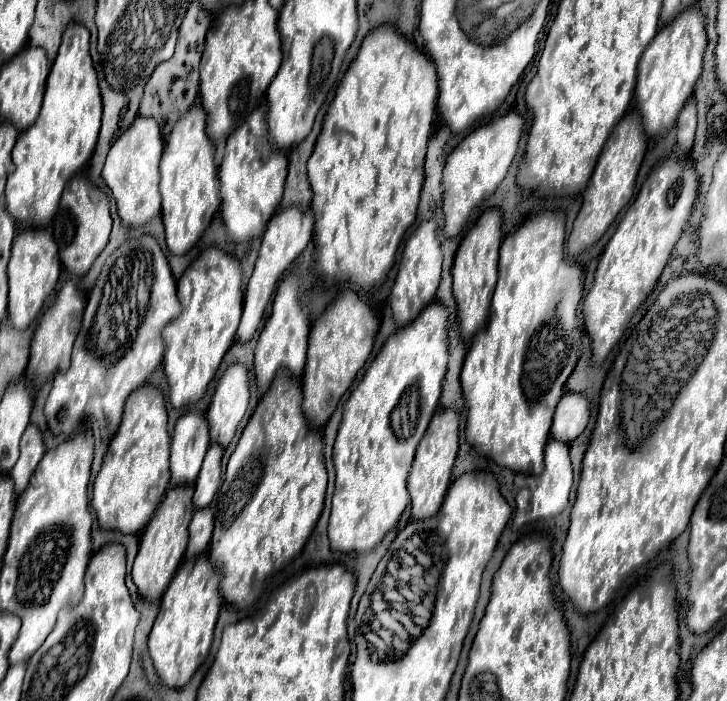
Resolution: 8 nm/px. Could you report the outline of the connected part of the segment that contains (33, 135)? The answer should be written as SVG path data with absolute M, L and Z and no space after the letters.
M71 23L63 33L59 55L47 77L47 91L41 113L13 147L13 173L5 189L5 207L25 227L47 227L59 207L67 181L93 155L101 129L101 95L97 73L89 55L91 33L85 25Z

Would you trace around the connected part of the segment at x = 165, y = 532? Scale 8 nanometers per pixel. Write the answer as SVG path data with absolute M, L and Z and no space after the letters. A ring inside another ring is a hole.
M169 487L169 493L165 493L165 501L161 501L157 513L153 515L153 521L149 521L149 525L141 535L139 553L131 575L139 589L139 595L147 601L159 601L163 597L169 581L173 579L177 567L183 561L183 553L189 539L187 527L195 511L191 497L193 497L193 487L181 487L181 489Z

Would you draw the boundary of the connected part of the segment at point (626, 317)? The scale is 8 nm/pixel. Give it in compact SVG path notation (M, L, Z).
M673 155L657 165L645 179L635 203L621 217L617 231L607 243L597 271L595 283L583 301L585 329L591 337L593 363L603 363L615 343L625 333L633 313L653 291L667 259L687 225L697 199L697 173L691 159L675 159Z

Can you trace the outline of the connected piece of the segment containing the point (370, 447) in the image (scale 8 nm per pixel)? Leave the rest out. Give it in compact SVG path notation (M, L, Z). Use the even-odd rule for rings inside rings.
M431 303L427 305L417 321L409 323L395 335L387 339L383 345L381 353L373 359L369 369L365 371L361 383L351 391L351 397L345 403L343 409L343 421L339 425L335 449L333 449L333 463L337 471L335 479L335 495L333 495L333 507L331 507L331 517L329 517L329 541L333 551L343 551L343 553L369 553L373 551L381 539L391 531L405 507L409 505L409 493L405 493L405 477L411 469L415 449L419 445L419 439L423 437L437 405L439 405L439 395L441 395L441 383L443 383L443 369L447 369L447 359L449 359L449 343L447 343L447 311L445 305L441 303ZM415 381L421 381L421 421L417 425L417 431L413 437L401 441L395 437L391 429L389 415L393 407L399 403L401 393L405 391L407 385L413 385Z

